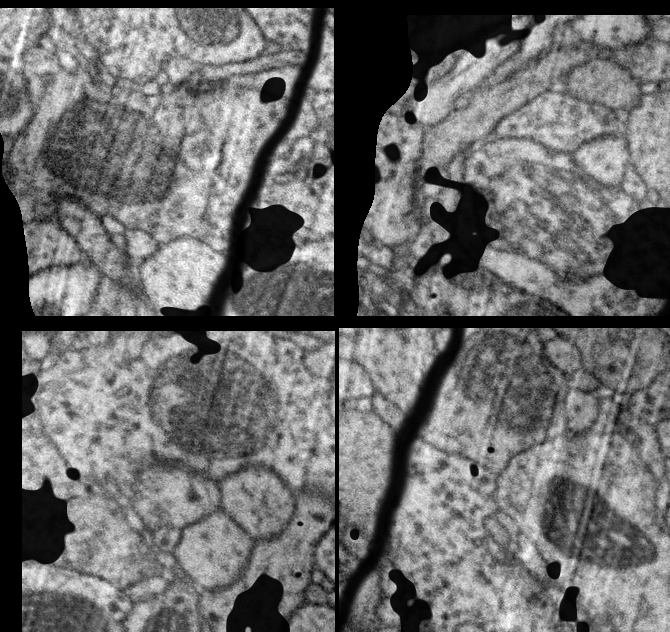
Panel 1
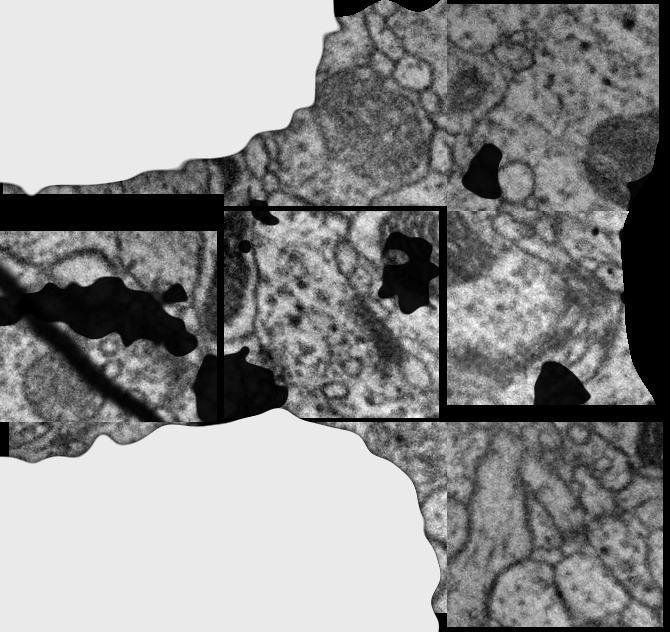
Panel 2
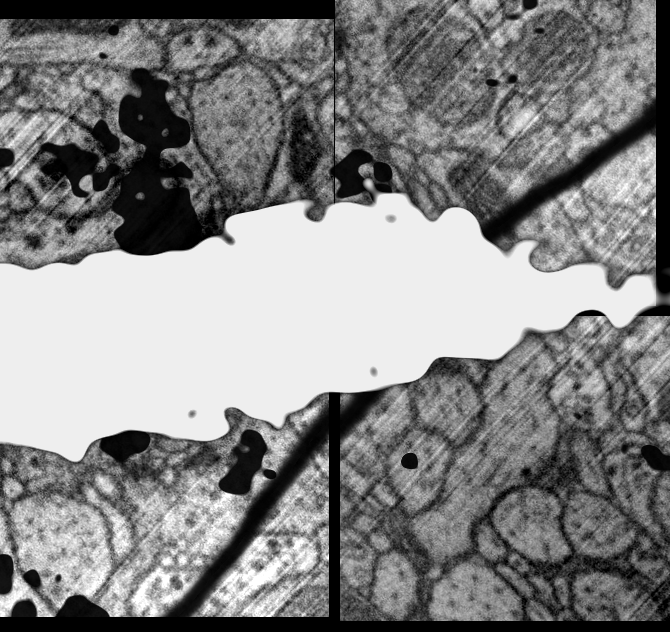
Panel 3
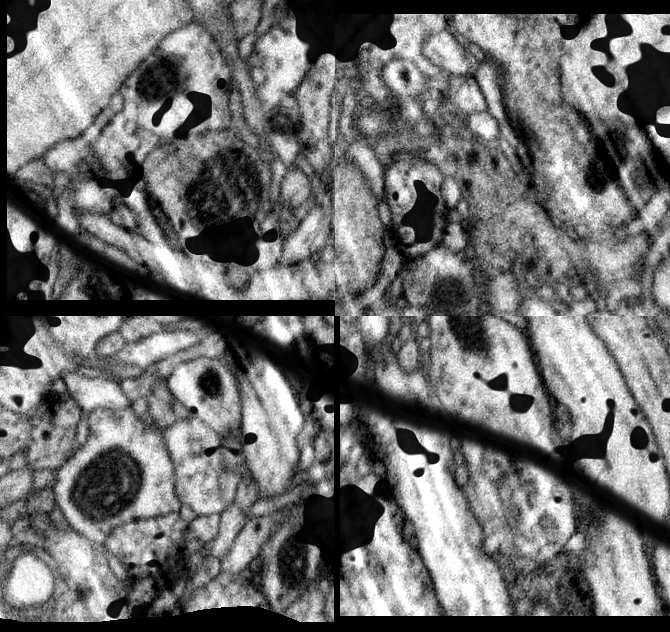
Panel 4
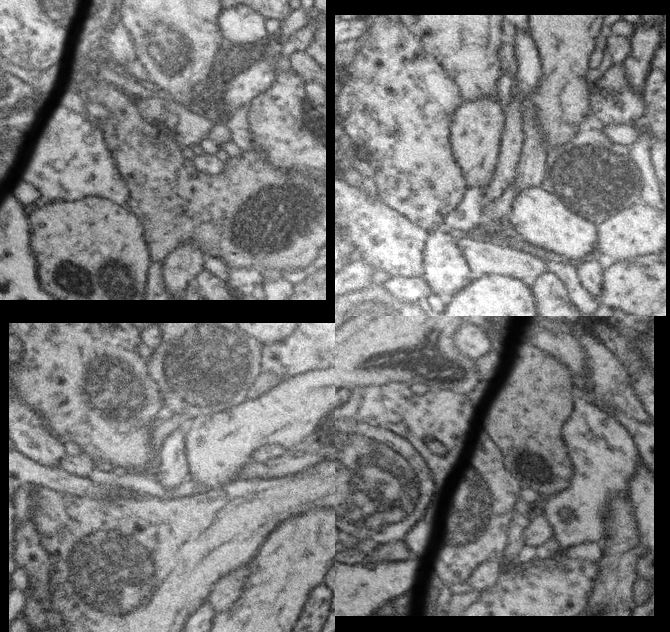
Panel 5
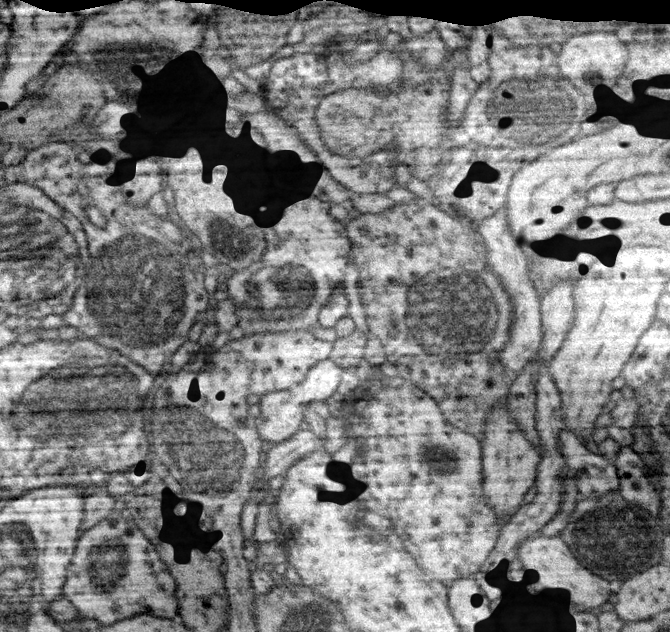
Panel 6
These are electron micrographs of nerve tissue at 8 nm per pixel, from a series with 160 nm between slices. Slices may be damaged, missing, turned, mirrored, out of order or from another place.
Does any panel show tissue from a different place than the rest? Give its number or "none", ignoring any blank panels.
4

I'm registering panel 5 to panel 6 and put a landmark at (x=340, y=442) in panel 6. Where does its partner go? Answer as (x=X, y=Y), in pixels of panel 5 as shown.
(x=311, y=37)

